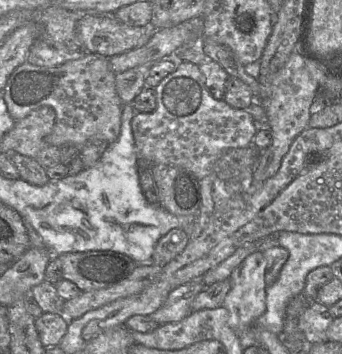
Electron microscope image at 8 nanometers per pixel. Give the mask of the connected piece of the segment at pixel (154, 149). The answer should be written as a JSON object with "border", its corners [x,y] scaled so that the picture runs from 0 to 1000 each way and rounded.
{"border":[[[529,175],[515,198],[488,212],[450,249],[456,305],[442,319],[398,316],[383,339],[386,379],[404,449],[436,466],[477,463],[541,477],[579,508],[620,492],[623,466],[640,438],[675,418],[713,418],[737,407],[757,364],[740,331],[713,308],[687,308],[652,280],[632,282],[599,240],[599,220],[579,184]]]}

